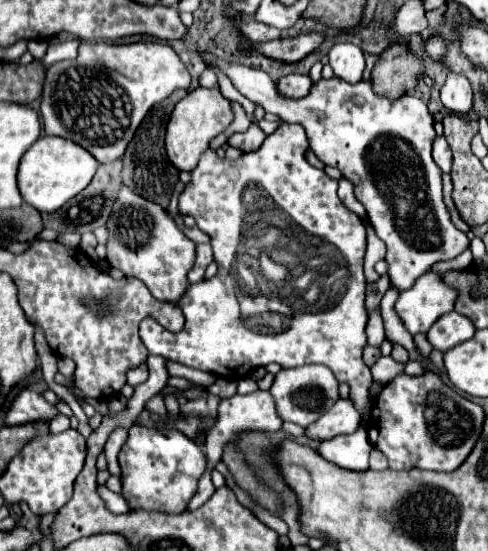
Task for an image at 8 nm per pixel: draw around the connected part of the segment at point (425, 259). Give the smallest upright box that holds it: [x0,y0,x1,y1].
[203,54,469,290]

